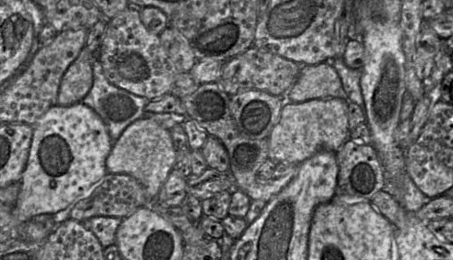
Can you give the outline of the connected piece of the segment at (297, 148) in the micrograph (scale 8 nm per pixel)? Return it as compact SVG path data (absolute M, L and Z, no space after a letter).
M323 98L301 103L285 101L279 121L268 137L269 158L301 164L320 150L337 152L348 138L347 99Z

